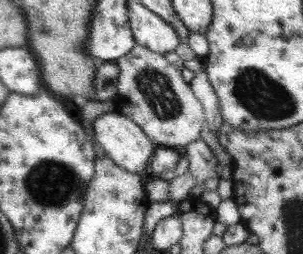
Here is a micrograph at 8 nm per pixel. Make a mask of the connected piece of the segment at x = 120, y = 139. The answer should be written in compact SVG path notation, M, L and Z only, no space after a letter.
M117 111L96 117L93 135L113 164L129 173L147 170L157 148L135 123Z

